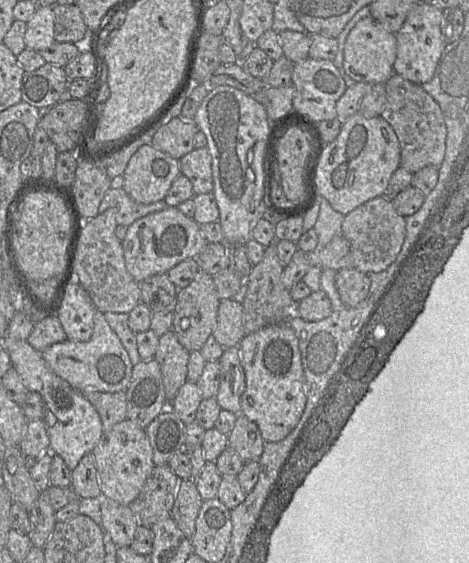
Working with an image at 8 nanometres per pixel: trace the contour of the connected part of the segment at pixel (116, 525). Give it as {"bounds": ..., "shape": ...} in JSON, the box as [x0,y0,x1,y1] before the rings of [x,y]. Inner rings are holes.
{"bounds":[100,497,138,547],"shape":[[[100,497],[102,525],[117,547],[130,547],[138,521],[129,506]]]}

